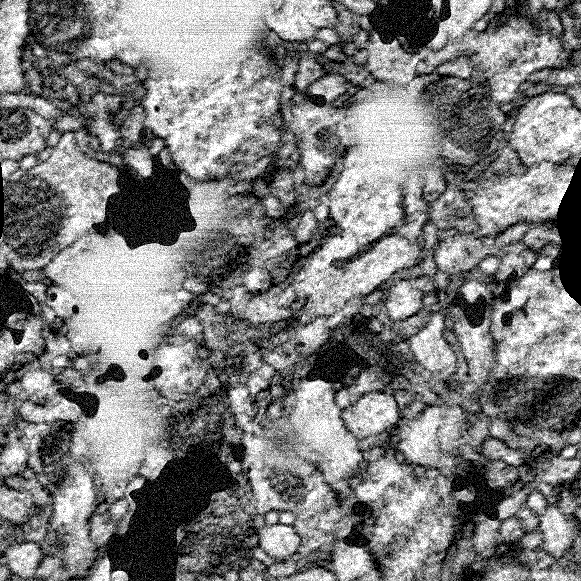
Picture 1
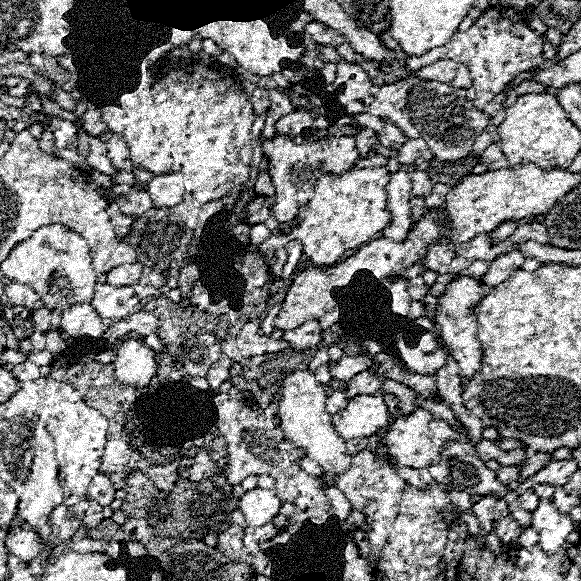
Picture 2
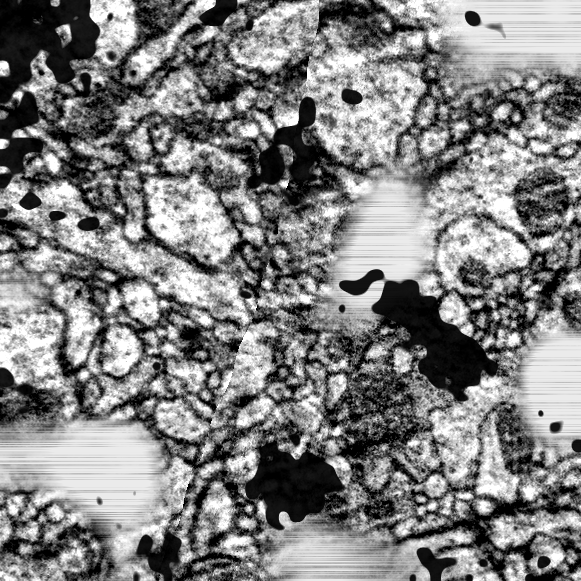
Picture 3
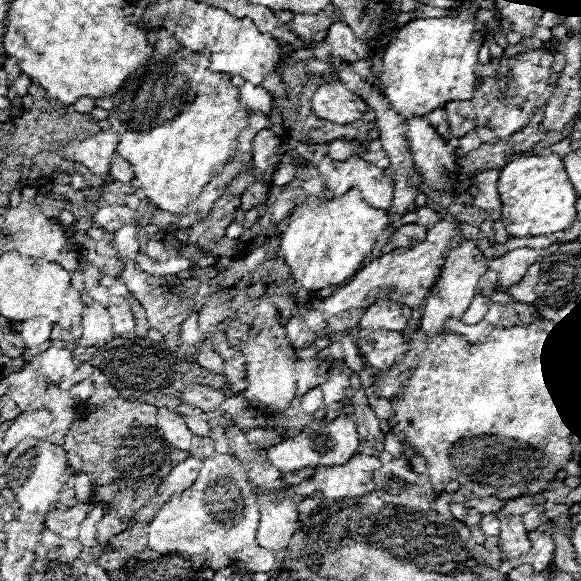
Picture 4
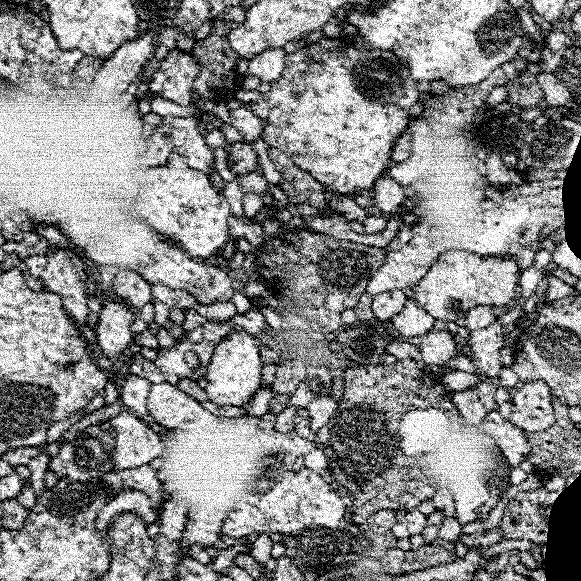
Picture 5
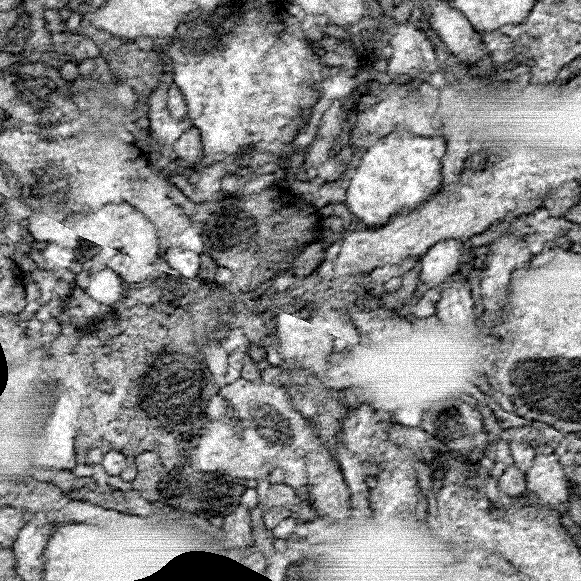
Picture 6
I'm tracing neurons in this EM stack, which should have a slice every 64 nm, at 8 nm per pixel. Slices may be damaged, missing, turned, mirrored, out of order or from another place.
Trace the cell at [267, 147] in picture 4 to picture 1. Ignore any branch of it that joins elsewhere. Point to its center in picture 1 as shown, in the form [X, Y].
[329, 88]

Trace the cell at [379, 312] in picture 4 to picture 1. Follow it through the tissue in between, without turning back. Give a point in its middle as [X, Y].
[404, 301]

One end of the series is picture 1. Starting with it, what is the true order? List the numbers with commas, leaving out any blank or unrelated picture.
1, 2, 3, 6, 5, 4

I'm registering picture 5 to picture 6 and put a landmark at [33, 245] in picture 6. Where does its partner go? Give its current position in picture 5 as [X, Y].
[508, 311]

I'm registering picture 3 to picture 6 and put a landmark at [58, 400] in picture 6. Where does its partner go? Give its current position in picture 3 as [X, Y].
[495, 425]

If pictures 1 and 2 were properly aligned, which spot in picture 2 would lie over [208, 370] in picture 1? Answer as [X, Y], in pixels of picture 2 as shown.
[169, 364]

